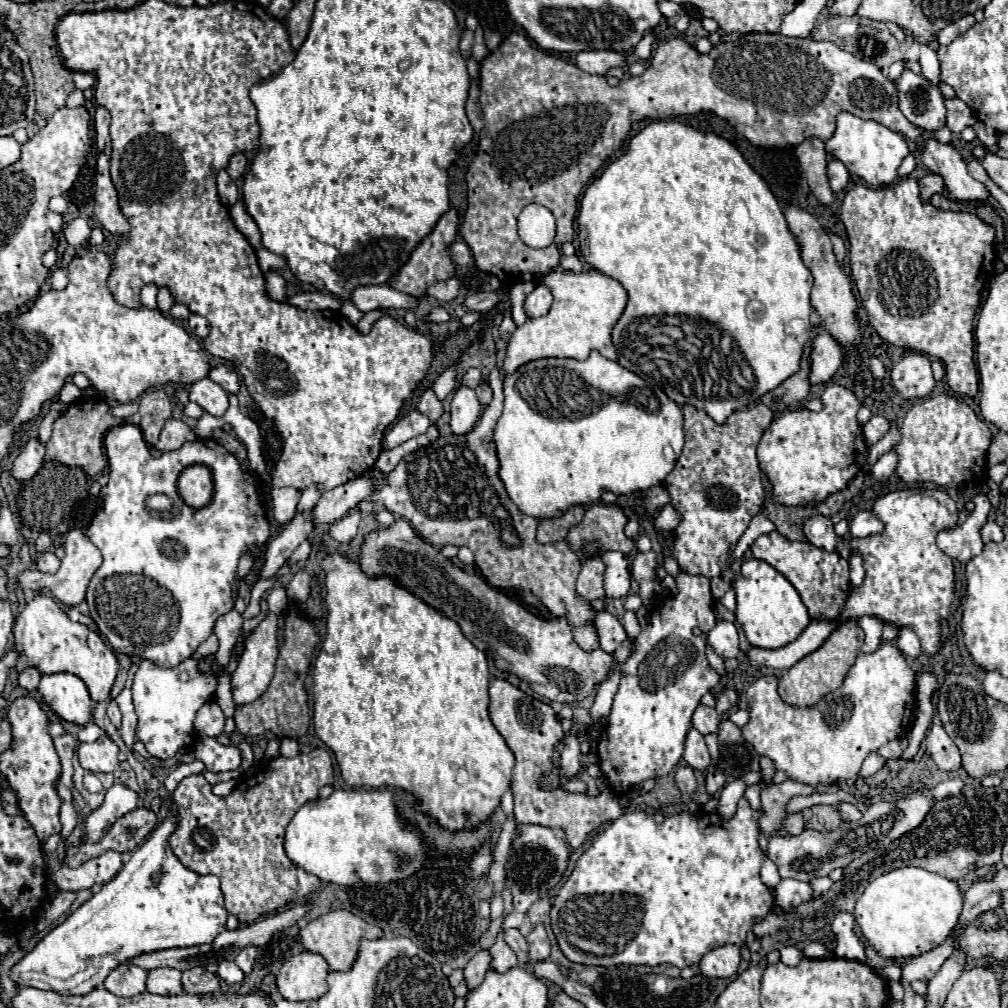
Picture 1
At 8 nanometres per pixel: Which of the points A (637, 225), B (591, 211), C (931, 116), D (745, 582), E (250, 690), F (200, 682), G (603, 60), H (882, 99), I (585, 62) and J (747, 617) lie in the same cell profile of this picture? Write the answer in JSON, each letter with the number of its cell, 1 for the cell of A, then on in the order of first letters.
{"A":1,"B":1,"C":2,"D":3,"E":4,"F":5,"G":6,"H":7,"I":6,"J":3}

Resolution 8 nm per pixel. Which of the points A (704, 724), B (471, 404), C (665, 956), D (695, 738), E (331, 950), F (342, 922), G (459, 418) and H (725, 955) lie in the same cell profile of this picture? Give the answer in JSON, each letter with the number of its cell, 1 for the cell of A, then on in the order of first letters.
{"A":1,"B":2,"C":3,"D":4,"E":5,"F":5,"G":2,"H":6}

